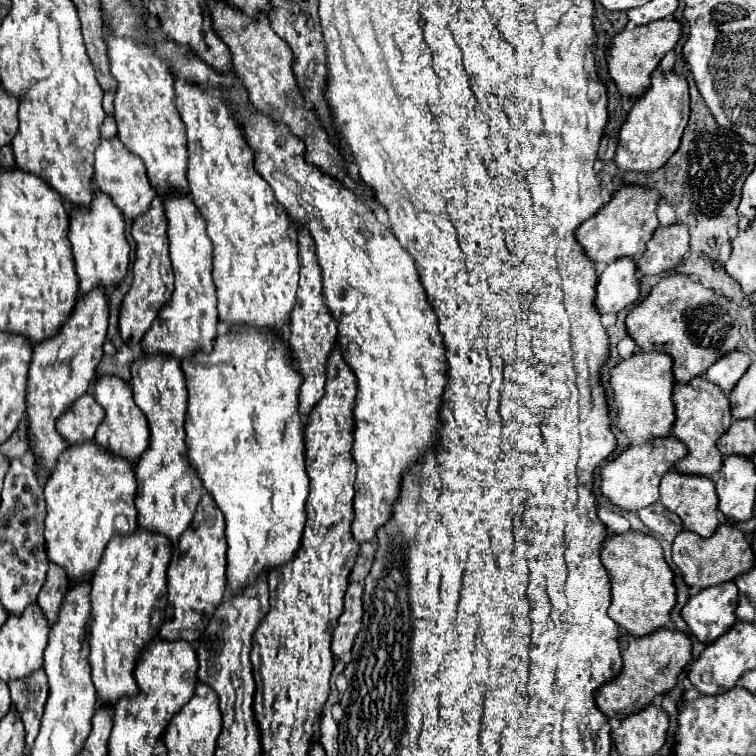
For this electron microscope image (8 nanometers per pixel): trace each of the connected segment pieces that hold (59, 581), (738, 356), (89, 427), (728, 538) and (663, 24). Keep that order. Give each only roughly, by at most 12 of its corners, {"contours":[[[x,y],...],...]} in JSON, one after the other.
{"contours":[[[49,564],[37,604],[53,626],[65,600],[67,582],[61,568]],[[729,352],[707,370],[707,380],[729,394],[751,358]],[[91,394],[81,396],[57,420],[69,444],[93,440],[105,410]],[[739,528],[681,530],[673,562],[697,592],[753,566]],[[677,20],[623,30],[607,52],[617,90],[637,98],[681,38]]]}

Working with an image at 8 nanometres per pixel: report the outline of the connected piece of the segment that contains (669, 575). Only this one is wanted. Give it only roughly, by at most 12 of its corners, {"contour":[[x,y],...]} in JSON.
{"contour":[[605,538],[609,618],[633,636],[669,624],[673,572],[659,540]]}

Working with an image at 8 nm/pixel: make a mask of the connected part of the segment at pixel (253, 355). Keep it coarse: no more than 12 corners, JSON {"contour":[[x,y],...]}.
{"contour":[[235,328],[183,368],[227,592],[291,562],[309,478],[301,376]]}

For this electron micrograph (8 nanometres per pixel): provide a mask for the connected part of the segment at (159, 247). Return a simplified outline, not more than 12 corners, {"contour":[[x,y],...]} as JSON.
{"contour":[[157,196],[133,222],[137,256],[119,332],[137,346],[173,294]]}

